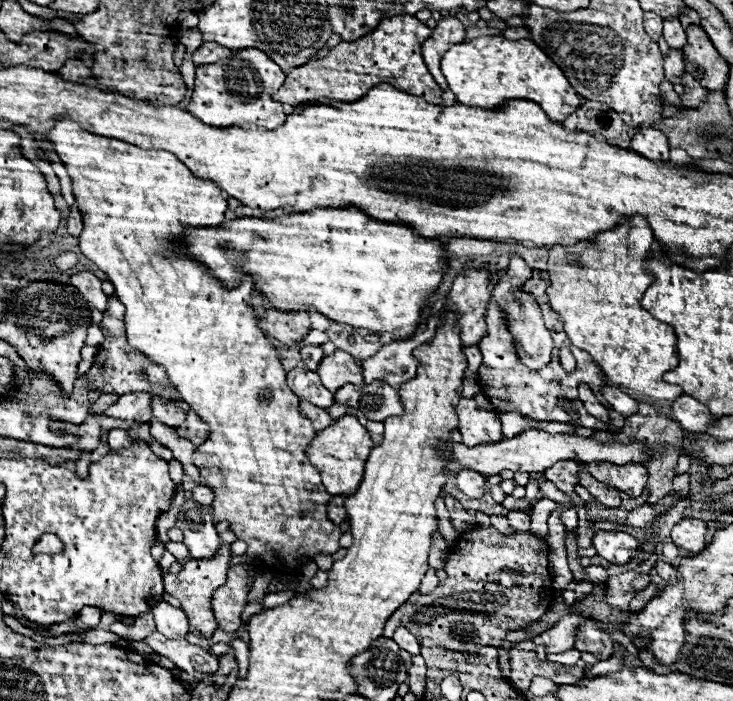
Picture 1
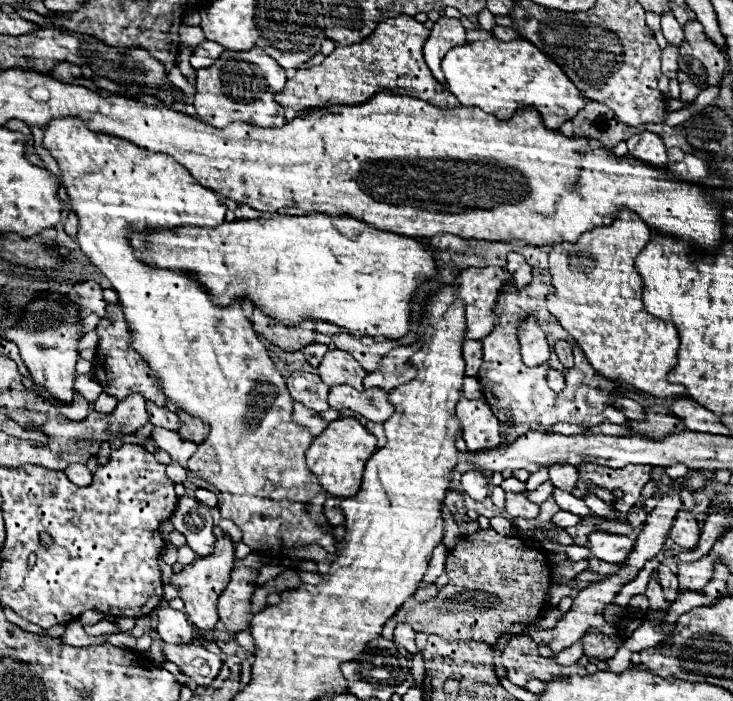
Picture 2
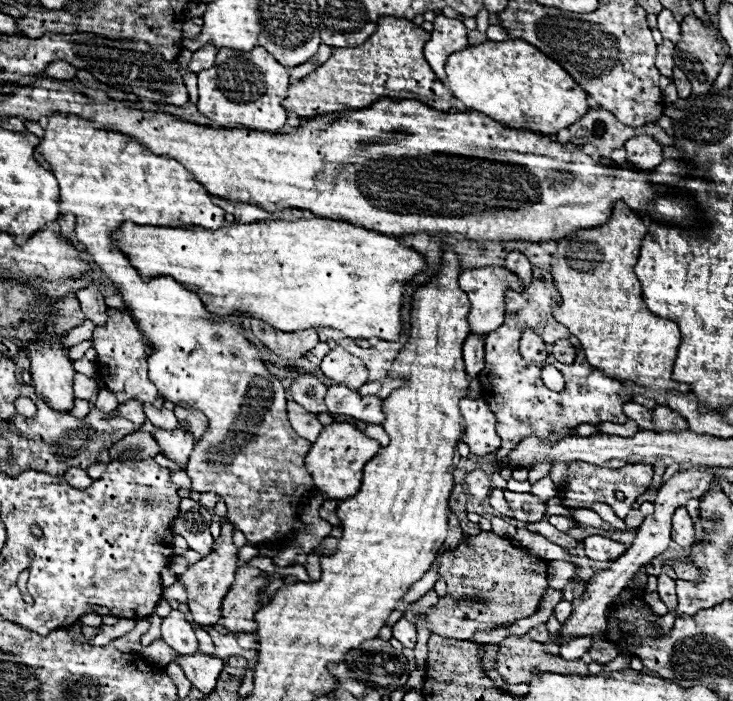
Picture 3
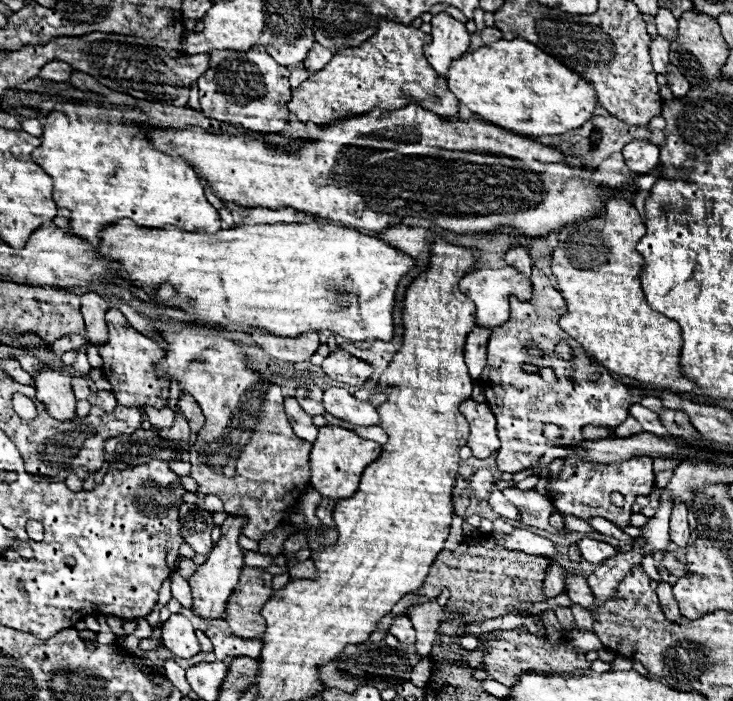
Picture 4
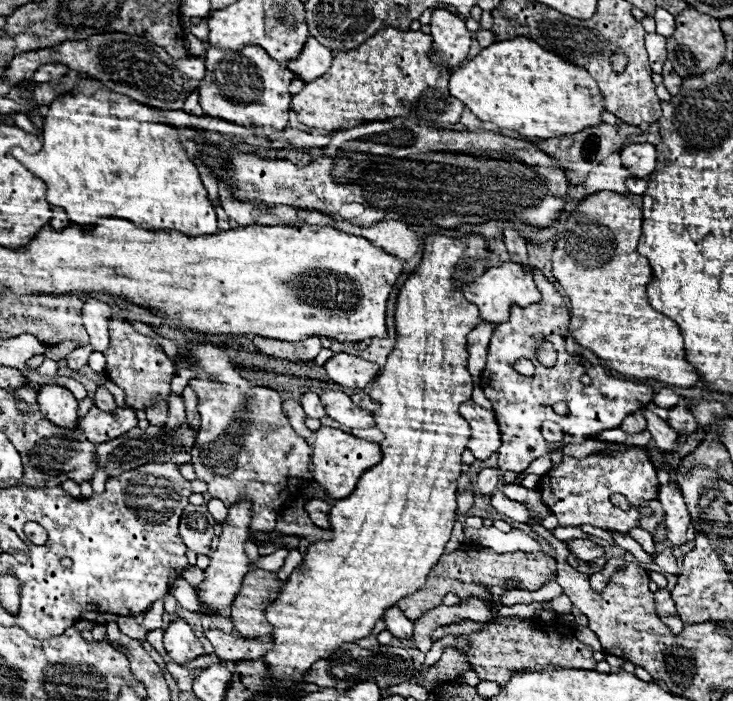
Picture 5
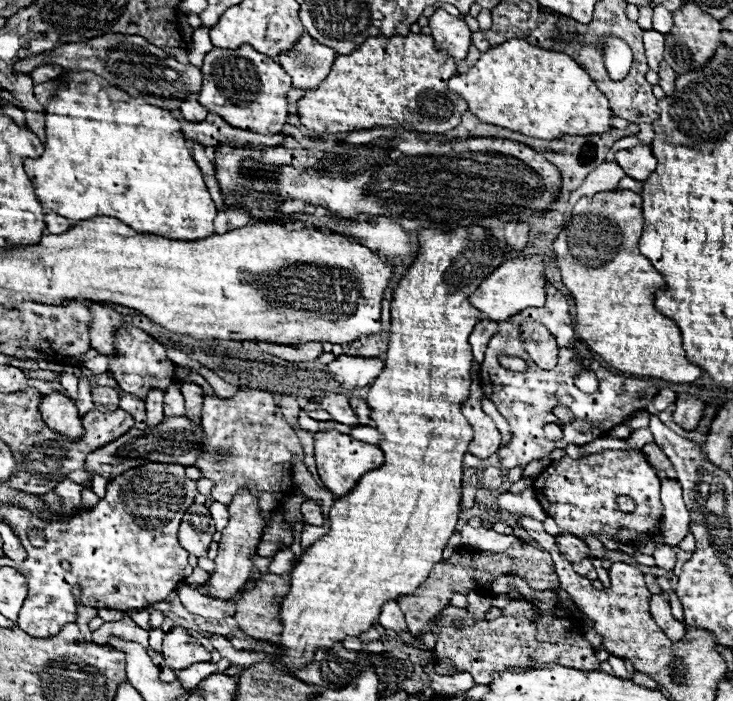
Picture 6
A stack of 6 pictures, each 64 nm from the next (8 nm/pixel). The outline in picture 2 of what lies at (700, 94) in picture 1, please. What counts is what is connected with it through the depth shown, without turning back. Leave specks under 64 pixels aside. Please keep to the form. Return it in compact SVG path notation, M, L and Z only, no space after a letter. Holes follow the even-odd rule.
M678 72L678 82L680 82L680 102L682 104L692 104L696 100L696 96L700 94L700 88L696 88L690 80L690 76L686 76L684 72Z

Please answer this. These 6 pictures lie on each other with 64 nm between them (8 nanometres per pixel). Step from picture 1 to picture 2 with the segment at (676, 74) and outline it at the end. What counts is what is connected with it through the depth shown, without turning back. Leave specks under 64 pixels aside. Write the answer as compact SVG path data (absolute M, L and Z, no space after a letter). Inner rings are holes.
M668 44L662 50L662 74L668 78L676 78L678 72L678 48Z

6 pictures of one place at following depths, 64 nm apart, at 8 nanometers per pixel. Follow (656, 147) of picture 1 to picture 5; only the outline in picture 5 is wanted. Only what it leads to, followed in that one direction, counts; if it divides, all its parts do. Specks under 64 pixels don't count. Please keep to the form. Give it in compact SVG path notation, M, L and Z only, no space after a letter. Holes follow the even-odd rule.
M648 142L644 144L628 144L620 150L622 164L636 178L646 178L656 168L656 148Z

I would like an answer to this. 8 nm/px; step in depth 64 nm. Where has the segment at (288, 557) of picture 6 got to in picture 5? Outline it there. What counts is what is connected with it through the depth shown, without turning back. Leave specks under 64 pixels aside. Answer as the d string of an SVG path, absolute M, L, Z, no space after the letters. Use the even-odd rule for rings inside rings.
M280 548L280 550L276 550L274 554L260 556L260 558L258 558L258 560L254 560L252 564L254 564L256 568L262 568L262 570L272 570L272 572L278 572L278 570L282 568L282 564L284 564L286 556L288 556L288 550L286 550L286 548Z

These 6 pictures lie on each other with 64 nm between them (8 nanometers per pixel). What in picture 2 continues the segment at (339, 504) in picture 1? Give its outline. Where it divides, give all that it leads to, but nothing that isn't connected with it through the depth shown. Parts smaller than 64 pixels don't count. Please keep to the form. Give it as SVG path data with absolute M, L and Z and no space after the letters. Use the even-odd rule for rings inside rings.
M328 498L324 502L324 514L332 526L340 526L344 522L344 512L340 510L342 498Z

